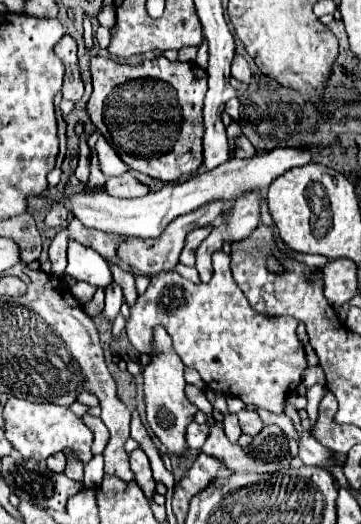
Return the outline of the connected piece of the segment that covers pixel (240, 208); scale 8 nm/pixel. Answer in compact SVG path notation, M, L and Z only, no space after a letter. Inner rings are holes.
M251 192L235 200L233 208L227 214L221 214L221 222L213 226L211 234L201 242L197 248L197 272L201 276L201 282L209 282L213 268L211 268L211 256L213 252L221 250L223 244L231 244L247 236L251 228L259 224L259 192Z

